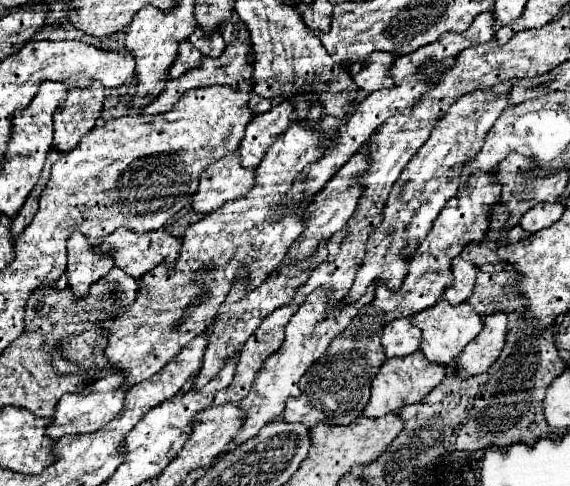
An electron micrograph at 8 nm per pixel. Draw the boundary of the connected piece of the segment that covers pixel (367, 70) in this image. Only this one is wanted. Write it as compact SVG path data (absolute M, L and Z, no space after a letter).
M378 52L378 54L370 54L370 58L362 58L362 62L354 62L354 66L350 66L350 70L346 72L352 74L352 80L360 90L370 94L382 88L382 82L392 62L394 62L394 54Z

